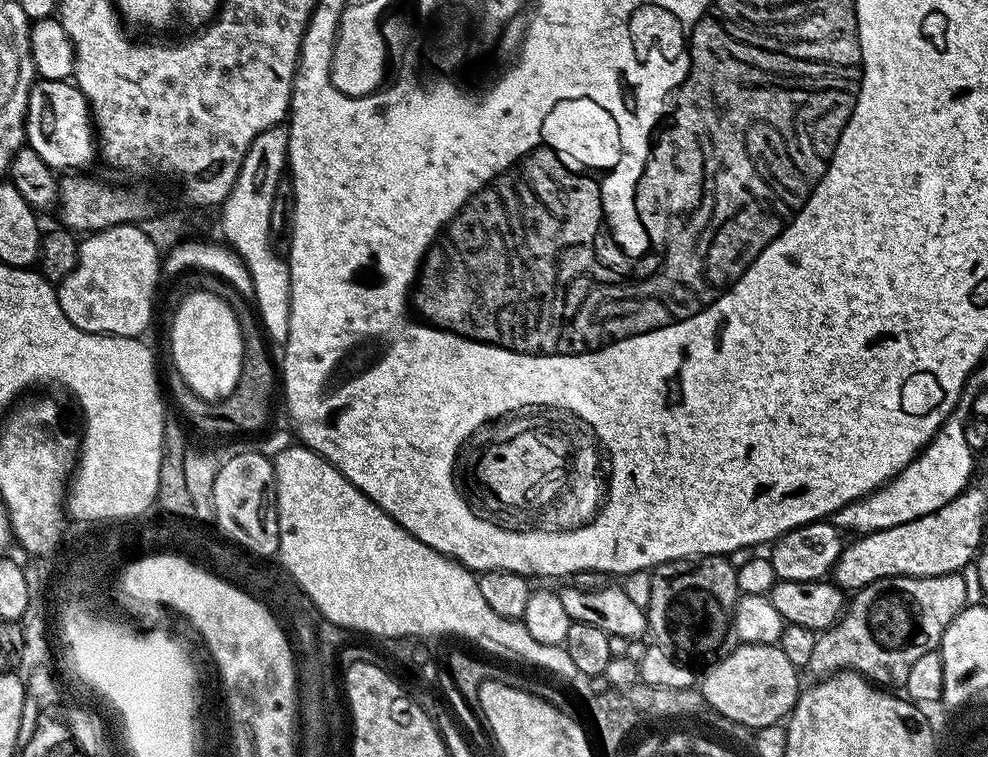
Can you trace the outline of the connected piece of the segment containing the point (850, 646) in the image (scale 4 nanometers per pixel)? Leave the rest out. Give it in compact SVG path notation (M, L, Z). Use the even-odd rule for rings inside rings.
M951 572L941 576L891 576L855 589L844 613L836 623L819 633L807 666L813 677L834 676L837 672L858 672L877 686L904 686L914 662L928 651L937 651L940 639L954 617L969 603L970 593L963 575Z

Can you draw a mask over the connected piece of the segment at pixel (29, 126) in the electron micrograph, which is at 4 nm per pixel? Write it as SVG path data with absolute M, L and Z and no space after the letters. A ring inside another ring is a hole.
M37 79L28 95L28 113L24 119L27 147L33 148L35 159L53 170L88 170L98 160L98 137L94 131L88 100L75 83L67 79Z

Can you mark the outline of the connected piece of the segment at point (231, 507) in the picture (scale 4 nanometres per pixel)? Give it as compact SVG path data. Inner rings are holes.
M240 452L221 463L218 478L214 478L214 524L225 532L231 543L254 556L272 558L280 551L278 534L278 514L276 513L276 475L269 457L260 452Z

